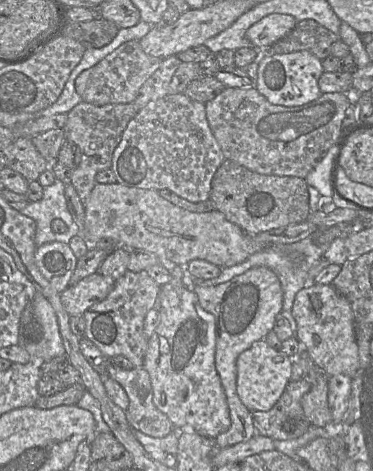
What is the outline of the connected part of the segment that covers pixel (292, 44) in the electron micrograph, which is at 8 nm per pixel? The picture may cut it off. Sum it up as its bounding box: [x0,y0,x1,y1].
[259,19,340,60]

